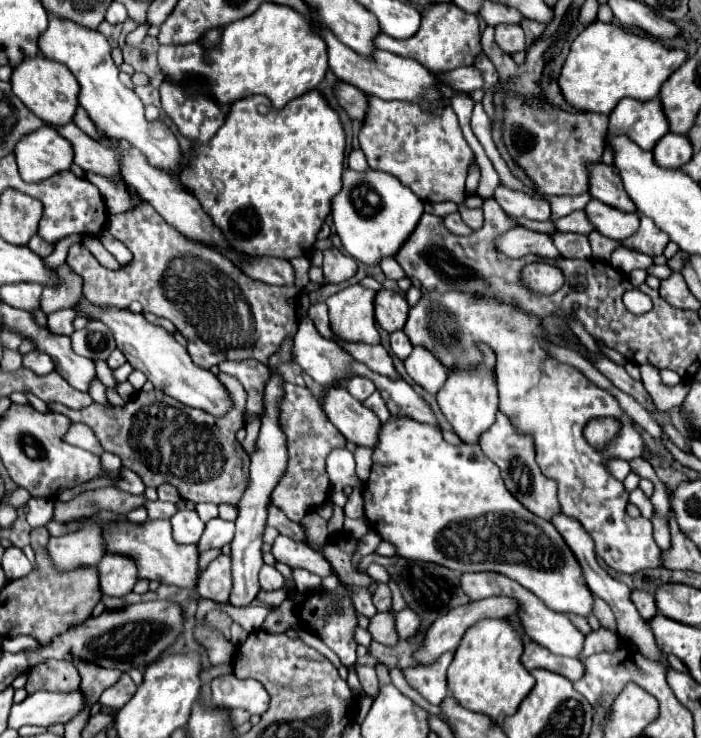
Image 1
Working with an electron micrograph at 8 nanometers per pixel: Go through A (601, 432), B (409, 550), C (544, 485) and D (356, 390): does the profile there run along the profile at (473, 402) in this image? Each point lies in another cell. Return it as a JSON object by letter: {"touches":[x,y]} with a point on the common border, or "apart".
{"A":"apart","B":{"touches":[470,443]},"C":{"touches":[489,427]},"D":"apart"}

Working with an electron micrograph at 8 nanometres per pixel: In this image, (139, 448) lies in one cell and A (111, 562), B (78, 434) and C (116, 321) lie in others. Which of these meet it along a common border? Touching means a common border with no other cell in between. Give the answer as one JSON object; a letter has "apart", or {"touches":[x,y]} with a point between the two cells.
{"A":"apart","B":{"touches":[93,432]},"C":{"touches":[198,408]}}

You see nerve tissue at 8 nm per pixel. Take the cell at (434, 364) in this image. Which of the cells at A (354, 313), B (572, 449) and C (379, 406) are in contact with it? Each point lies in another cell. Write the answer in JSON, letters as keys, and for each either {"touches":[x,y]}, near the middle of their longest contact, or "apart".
{"A":"apart","B":{"touches":[432,353]},"C":"apart"}

